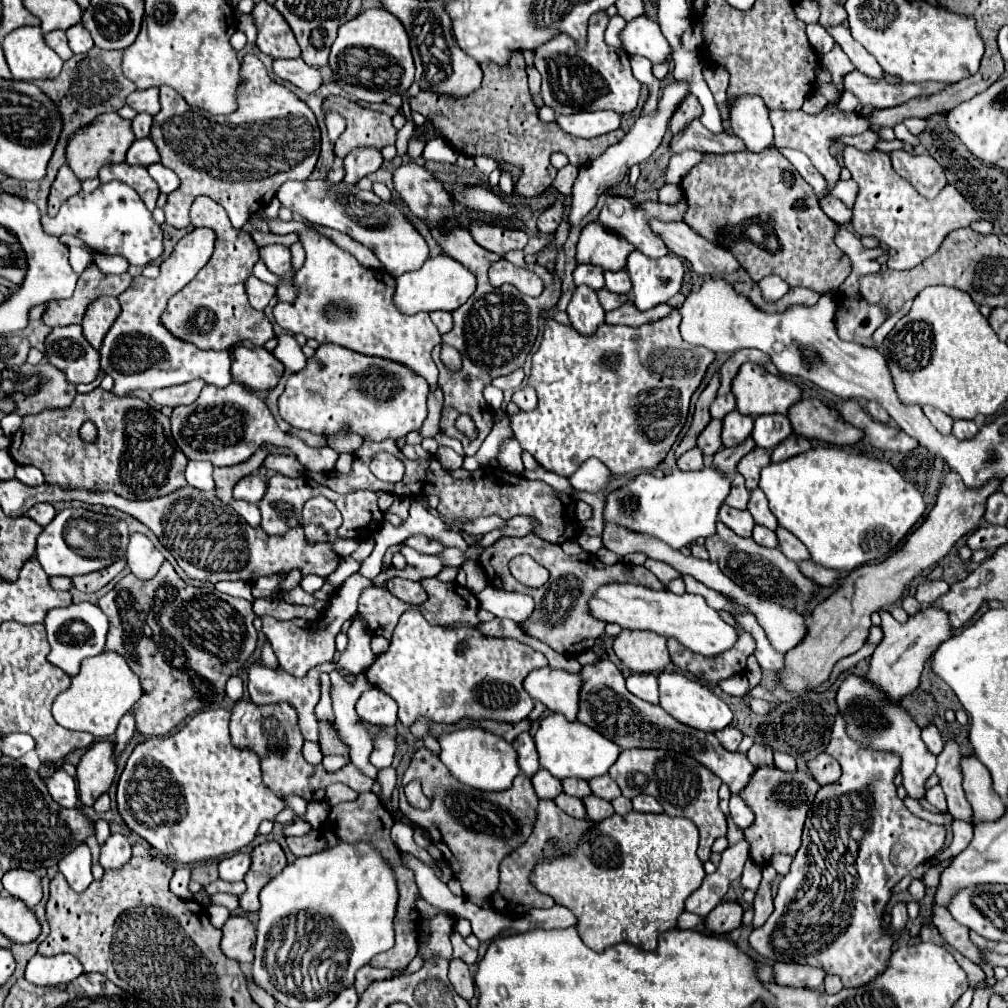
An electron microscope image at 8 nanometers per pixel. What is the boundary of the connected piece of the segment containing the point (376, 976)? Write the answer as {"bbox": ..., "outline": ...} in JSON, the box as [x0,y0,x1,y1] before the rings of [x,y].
{"bbox":[355,965,402,995],"outline":[[[367,965],[367,967],[361,967],[359,971],[357,971],[357,975],[359,975],[359,981],[355,983],[355,989],[357,989],[357,995],[363,995],[363,991],[373,983],[373,981],[388,979],[394,976],[398,976],[401,974],[402,970],[397,971],[387,971],[387,969],[373,969],[371,965]]]}

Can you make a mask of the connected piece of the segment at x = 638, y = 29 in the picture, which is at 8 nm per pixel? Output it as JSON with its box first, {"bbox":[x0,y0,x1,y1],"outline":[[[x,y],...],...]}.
{"bbox":[619,15,671,63],"outline":[[[639,15],[623,27],[619,33],[621,45],[629,55],[643,55],[651,59],[653,63],[665,61],[665,57],[671,53],[671,47],[661,33],[659,25],[651,21],[647,15]]]}

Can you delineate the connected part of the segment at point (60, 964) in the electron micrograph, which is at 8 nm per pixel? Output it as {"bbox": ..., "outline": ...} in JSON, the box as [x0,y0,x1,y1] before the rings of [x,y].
{"bbox":[25,953,83,987],"outline":[[[65,953],[65,955],[53,955],[53,957],[41,957],[35,955],[27,963],[25,979],[39,987],[55,987],[55,985],[67,985],[73,979],[77,979],[83,973],[81,963]]]}

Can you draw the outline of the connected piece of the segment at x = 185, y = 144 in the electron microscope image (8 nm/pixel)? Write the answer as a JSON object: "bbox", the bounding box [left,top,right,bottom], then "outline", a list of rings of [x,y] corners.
{"bbox":[151,55,319,229],"outline":[[[245,55],[239,71],[241,83],[237,87],[237,109],[229,115],[211,115],[201,109],[189,107],[185,99],[171,87],[161,87],[161,111],[153,117],[151,125],[151,141],[159,149],[161,163],[169,167],[179,179],[181,185],[173,193],[167,195],[167,203],[163,205],[165,223],[185,229],[189,227],[189,207],[199,195],[207,195],[217,201],[229,215],[235,227],[243,227],[249,217],[257,211],[263,211],[271,199],[275,197],[277,189],[289,181],[305,181],[319,157],[319,127],[315,121],[313,111],[297,99],[287,87],[269,79],[263,63],[255,55]]]}

